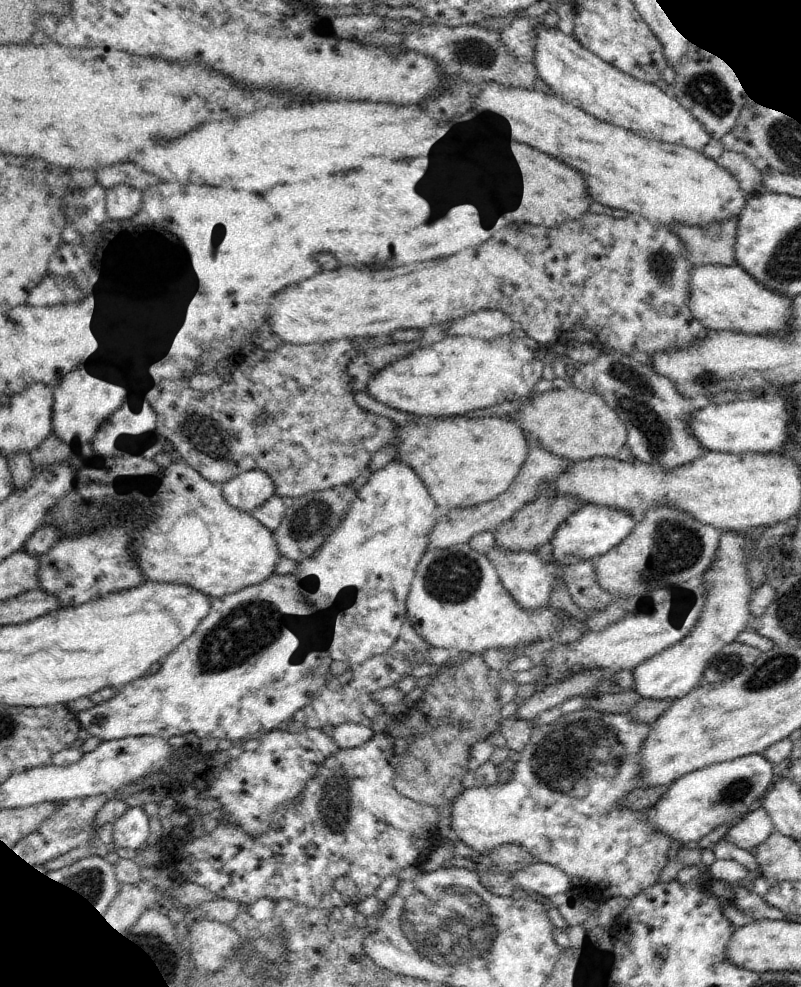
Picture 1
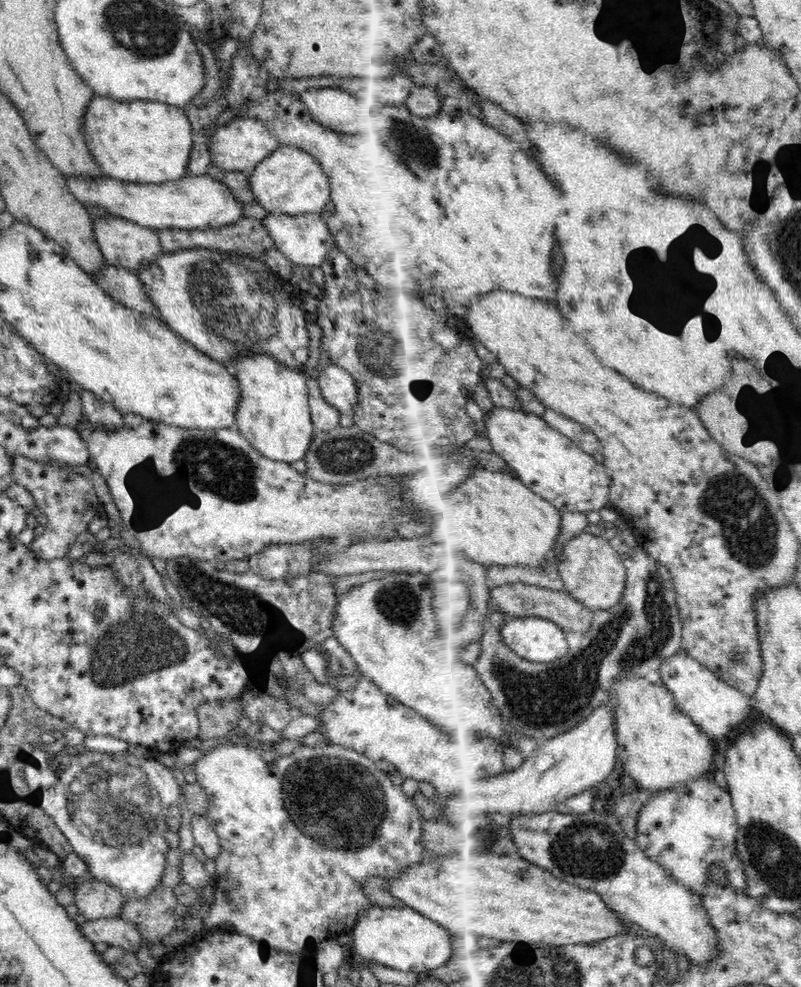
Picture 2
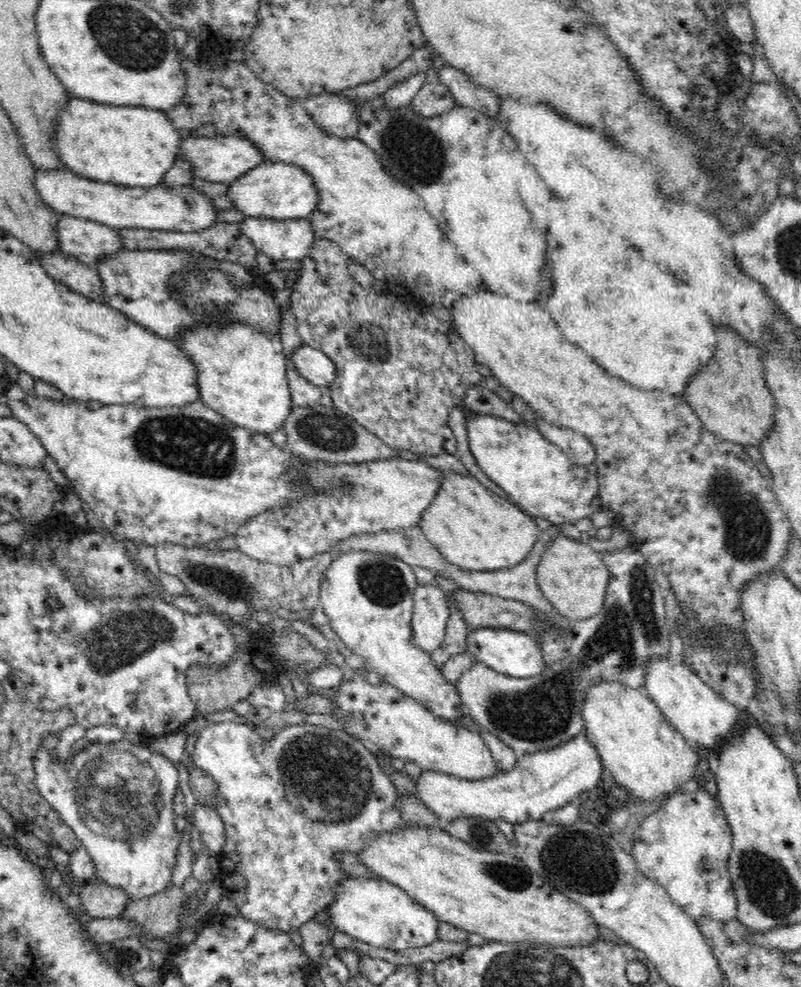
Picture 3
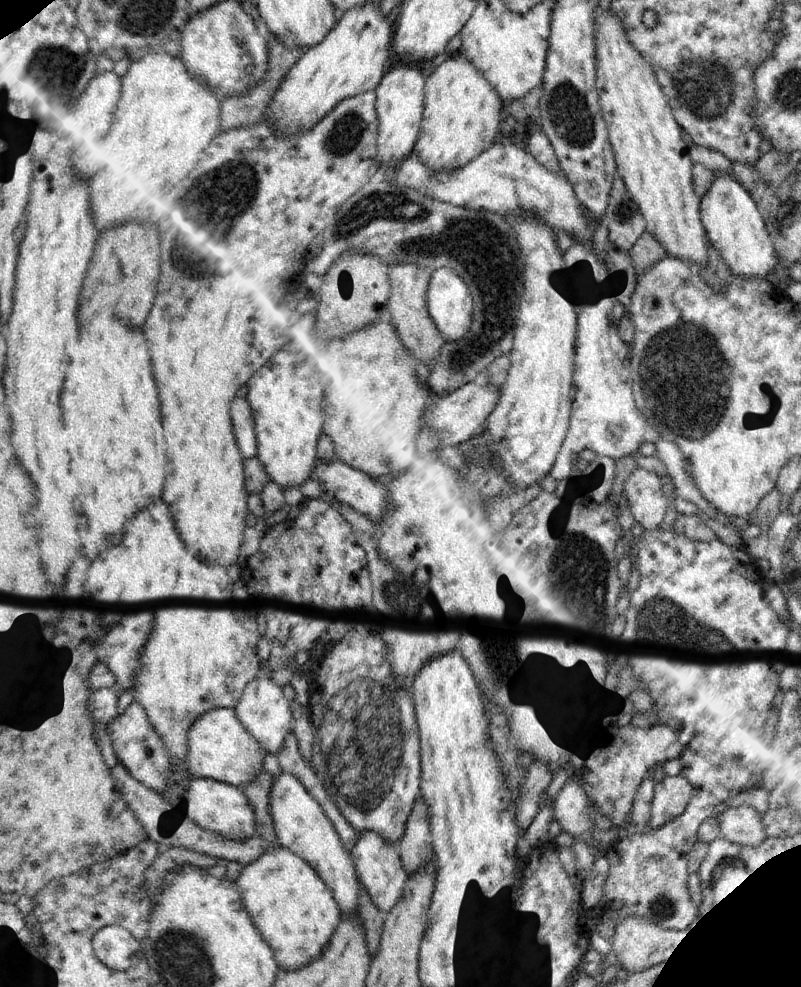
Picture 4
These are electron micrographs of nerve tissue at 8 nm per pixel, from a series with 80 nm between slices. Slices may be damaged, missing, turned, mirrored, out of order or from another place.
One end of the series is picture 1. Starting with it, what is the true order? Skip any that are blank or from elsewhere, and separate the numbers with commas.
1, 3, 2, 4

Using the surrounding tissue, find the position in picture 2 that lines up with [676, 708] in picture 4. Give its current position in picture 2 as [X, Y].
[75, 572]

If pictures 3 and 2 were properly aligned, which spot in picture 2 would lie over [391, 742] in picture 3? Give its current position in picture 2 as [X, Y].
[402, 761]

